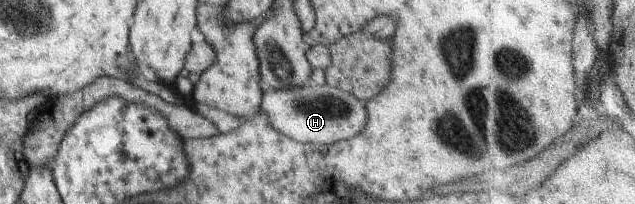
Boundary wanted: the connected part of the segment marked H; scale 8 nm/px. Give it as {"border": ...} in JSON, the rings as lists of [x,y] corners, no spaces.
{"border":[[[305,84],[295,88],[263,88],[263,100],[261,100],[261,114],[269,118],[269,124],[285,134],[291,140],[303,144],[325,145],[331,148],[336,142],[349,140],[355,134],[363,132],[367,122],[367,110],[360,100],[353,94],[331,88],[329,85]]]}

